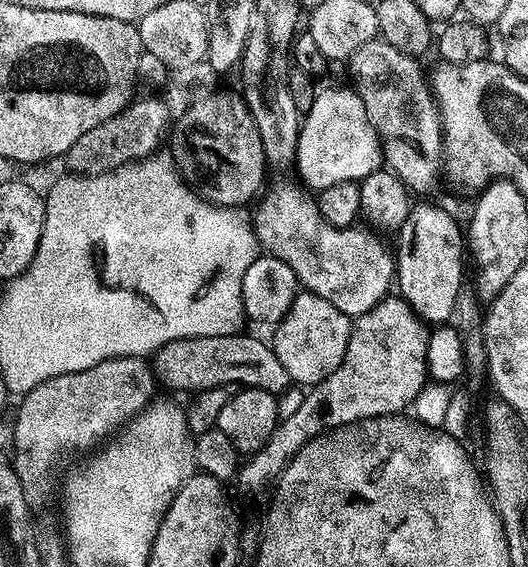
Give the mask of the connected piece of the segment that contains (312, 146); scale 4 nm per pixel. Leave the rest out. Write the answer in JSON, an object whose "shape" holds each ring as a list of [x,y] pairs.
{"shape":[[[330,86],[327,90],[319,89],[312,100],[312,108],[301,119],[298,147],[293,161],[298,164],[298,174],[302,177],[301,185],[307,191],[317,192],[324,188],[332,188],[332,184],[344,182],[361,183],[373,170],[383,165],[382,144],[378,141],[376,128],[368,120],[368,112],[353,88],[346,90],[342,86]]]}

